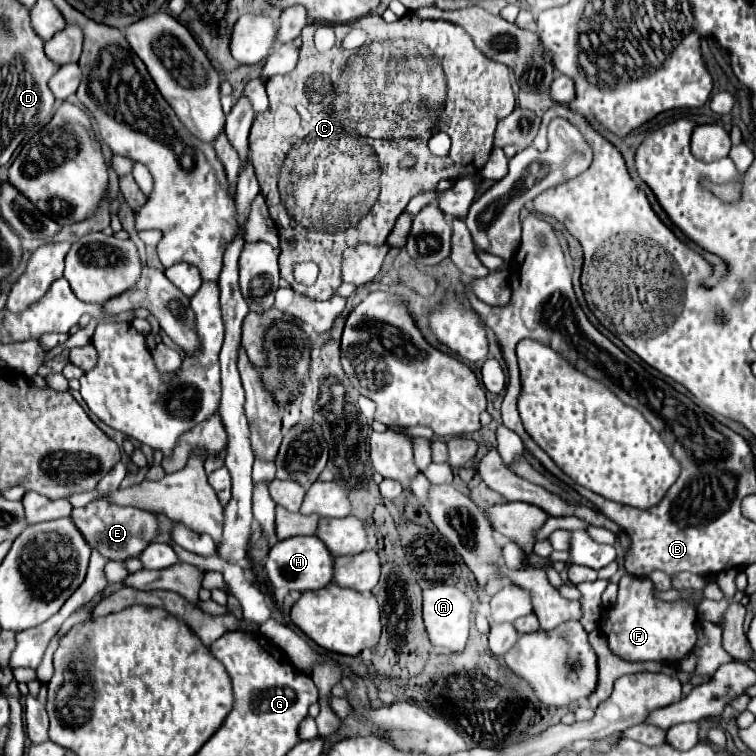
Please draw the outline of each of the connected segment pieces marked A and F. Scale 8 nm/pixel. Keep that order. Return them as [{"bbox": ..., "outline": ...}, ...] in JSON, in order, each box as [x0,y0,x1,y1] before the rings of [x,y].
[{"bbox":[423,585,471,651],"outline":[[[435,585],[423,591],[423,623],[431,645],[447,651],[463,651],[471,627],[471,599],[455,585]]]},{"bbox":[599,573,697,663],"outline":[[[627,573],[619,581],[615,605],[601,613],[599,629],[603,631],[611,653],[623,661],[677,663],[683,657],[687,657],[697,643],[695,623],[697,609],[693,603],[665,603],[653,595],[653,583],[649,577],[631,577]]]}]

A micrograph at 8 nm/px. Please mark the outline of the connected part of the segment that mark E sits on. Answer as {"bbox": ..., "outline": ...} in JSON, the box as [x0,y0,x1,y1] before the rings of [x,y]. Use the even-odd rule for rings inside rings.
{"bbox":[71,497,157,561],"outline":[[[103,497],[87,503],[85,507],[73,509],[71,517],[79,527],[79,531],[87,537],[87,543],[91,547],[97,547],[99,553],[103,553],[103,557],[111,561],[125,561],[127,557],[139,555],[149,543],[153,543],[157,535],[157,519],[151,513],[135,507],[115,505],[115,503],[111,505]]]}

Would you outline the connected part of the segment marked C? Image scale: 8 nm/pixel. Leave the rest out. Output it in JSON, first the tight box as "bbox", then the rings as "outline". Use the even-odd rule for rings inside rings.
{"bbox":[249,13,515,301],"outline":[[[407,13],[395,23],[385,23],[379,15],[367,15],[353,23],[335,25],[337,43],[327,53],[319,53],[315,49],[313,33],[315,25],[303,27],[303,45],[299,49],[295,69],[267,81],[269,109],[259,113],[253,121],[249,151],[257,181],[261,185],[261,195],[265,197],[269,215],[279,229],[281,277],[297,293],[325,301],[331,299],[343,283],[341,251],[361,243],[375,247],[383,245],[397,217],[405,211],[413,195],[433,191],[441,179],[455,181],[459,177],[479,175],[491,155],[497,123],[515,109],[515,95],[509,81],[509,69],[503,63],[495,63],[479,53],[469,33],[449,21],[421,21],[413,13]],[[351,27],[363,27],[369,33],[369,39],[361,49],[345,51],[341,47],[341,39]],[[415,123],[431,123],[433,133],[445,131],[451,137],[449,155],[431,155],[427,139],[411,137],[419,135],[415,133],[417,129],[409,129],[417,127]],[[373,141],[383,141],[387,145],[375,145],[373,149]],[[397,141],[399,151],[393,147]],[[407,157],[417,159],[417,163],[403,169],[399,163]],[[291,237],[297,241],[295,249],[289,247]],[[297,261],[315,261],[319,265],[319,279],[311,287],[305,287],[293,279],[293,263]]]}

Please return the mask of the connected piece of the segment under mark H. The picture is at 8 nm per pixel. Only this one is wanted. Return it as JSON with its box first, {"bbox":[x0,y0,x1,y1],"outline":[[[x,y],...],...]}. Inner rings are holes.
{"bbox":[265,537,333,591],"outline":[[[291,537],[287,541],[277,541],[267,555],[265,573],[273,589],[297,589],[315,591],[331,583],[333,579],[333,557],[327,547],[317,537]]]}

